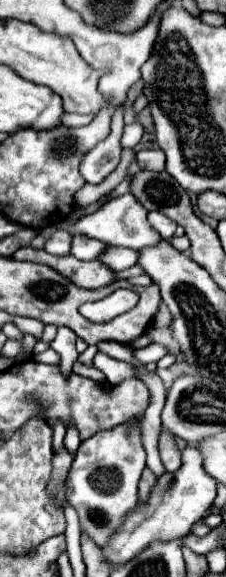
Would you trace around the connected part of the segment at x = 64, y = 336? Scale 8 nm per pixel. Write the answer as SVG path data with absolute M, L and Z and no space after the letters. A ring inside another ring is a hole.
M58 328L58 334L50 344L50 348L60 354L60 370L64 376L72 374L72 366L78 360L74 342L76 342L76 334L70 328Z

